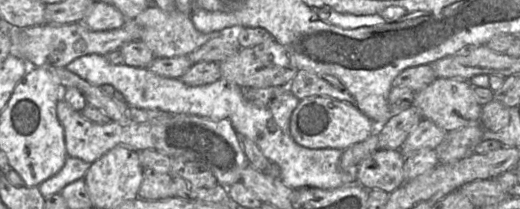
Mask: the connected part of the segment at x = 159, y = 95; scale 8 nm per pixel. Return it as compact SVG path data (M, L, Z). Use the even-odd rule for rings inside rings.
M87 54L67 64L66 69L97 87L108 84L123 94L125 102L136 108L161 110L171 114L191 114L214 121L229 119L238 135L252 140L270 161L280 166L281 182L293 189L315 187L334 189L357 183L356 170L342 170L339 162L344 150L334 148L311 149L295 142L290 134L290 117L299 99L286 88L286 93L276 98L266 108L249 104L242 95L243 88L224 79L201 86L190 86L179 78L160 76L148 68L138 68L125 63L114 65L105 55Z

